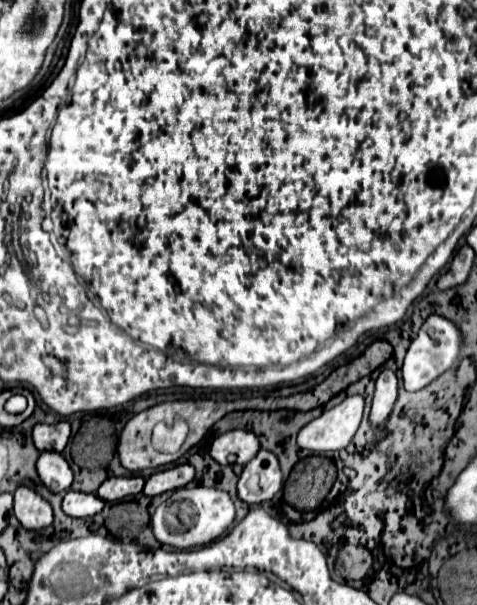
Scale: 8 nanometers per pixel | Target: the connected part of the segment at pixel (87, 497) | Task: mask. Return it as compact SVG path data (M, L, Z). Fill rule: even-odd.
M67 490L65 498L63 498L63 512L73 516L73 518L95 516L95 514L99 514L103 510L103 506L105 506L105 502L99 500L97 494Z

